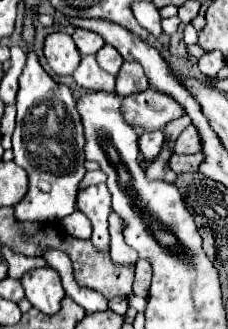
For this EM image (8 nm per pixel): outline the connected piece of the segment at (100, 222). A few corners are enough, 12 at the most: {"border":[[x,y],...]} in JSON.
{"border":[[105,184],[79,192],[77,208],[91,220],[91,242],[109,250],[111,194]]}

